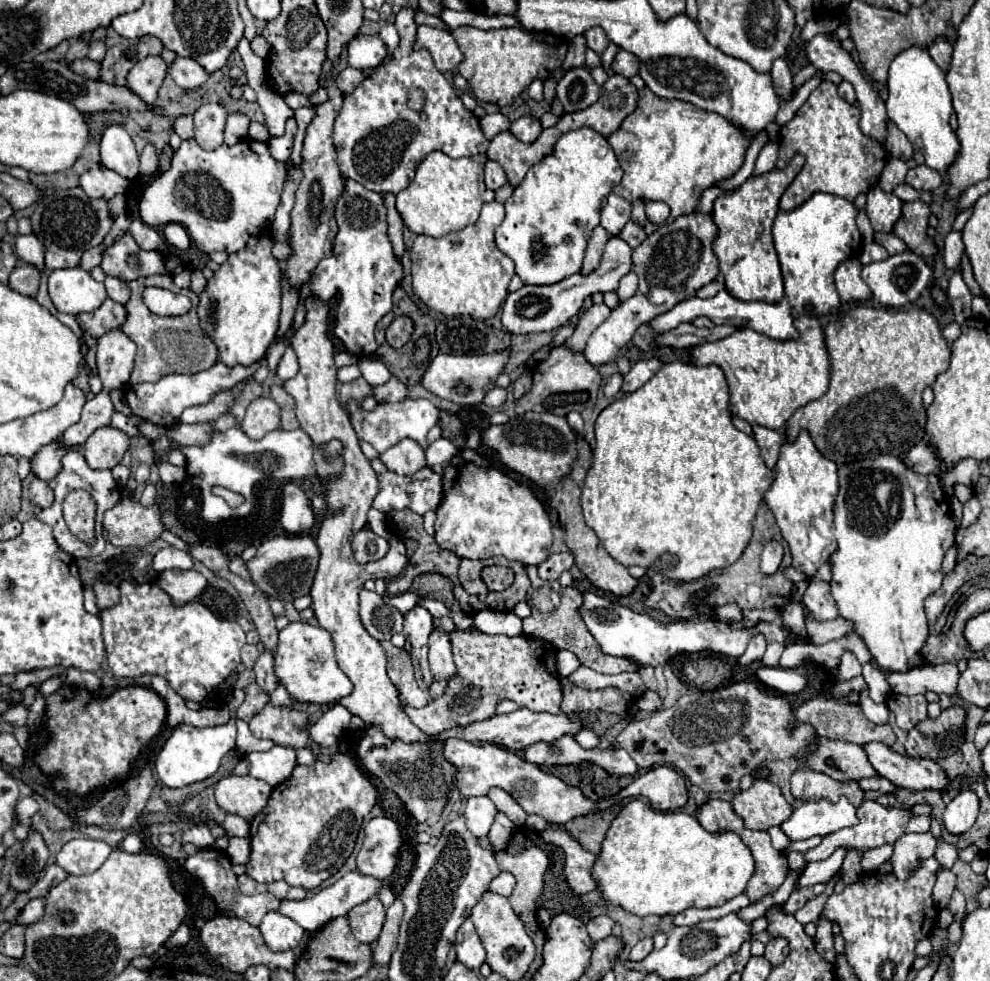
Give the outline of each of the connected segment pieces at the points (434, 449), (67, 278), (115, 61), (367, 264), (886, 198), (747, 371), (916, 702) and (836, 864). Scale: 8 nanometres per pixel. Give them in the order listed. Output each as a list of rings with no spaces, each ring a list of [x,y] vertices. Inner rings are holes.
[[[438,439],[426,449],[426,465],[430,469],[436,469],[436,473],[444,473],[448,467],[448,461],[458,453],[458,449],[448,439]]]
[[[82,267],[56,269],[48,275],[48,295],[60,313],[80,315],[96,311],[106,295],[104,283],[98,283]]]
[[[108,27],[106,37],[106,57],[100,63],[100,81],[108,85],[124,85],[128,71],[148,55],[160,55],[162,43],[156,37],[140,37],[140,39],[124,39],[112,27]]]
[[[346,179],[334,217],[338,223],[334,253],[330,259],[322,259],[314,269],[310,281],[304,285],[302,299],[316,295],[322,301],[328,301],[334,295],[340,295],[334,333],[352,355],[370,357],[378,347],[374,341],[374,327],[392,309],[392,293],[402,279],[402,263],[394,257],[386,235],[386,207],[380,193],[368,191],[360,183]]]
[[[872,187],[868,191],[866,213],[870,217],[874,231],[890,233],[896,221],[900,219],[900,207],[902,207],[902,201],[896,195],[884,193],[880,187]]]
[[[800,315],[796,319],[796,329],[798,339],[776,341],[744,327],[714,343],[692,347],[690,355],[698,367],[722,367],[730,385],[732,415],[748,421],[750,425],[782,429],[798,407],[820,399],[828,391],[830,383],[830,361],[824,345],[824,331],[818,319]]]
[[[892,693],[890,699],[886,701],[888,709],[896,717],[896,725],[904,731],[910,731],[916,727],[922,719],[928,717],[928,701],[924,695],[896,695]]]
[[[836,849],[836,853],[832,853],[832,857],[824,859],[824,861],[816,861],[816,863],[808,863],[804,873],[798,879],[800,887],[812,887],[816,883],[828,883],[842,867],[844,861],[844,853],[848,849]]]

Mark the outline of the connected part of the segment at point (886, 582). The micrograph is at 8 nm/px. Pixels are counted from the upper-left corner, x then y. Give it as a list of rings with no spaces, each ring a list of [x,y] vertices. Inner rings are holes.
[[[882,455],[874,461],[854,461],[854,463],[846,463],[838,469],[838,475],[840,475],[840,493],[836,497],[836,505],[834,505],[834,525],[832,525],[832,533],[838,541],[838,551],[832,555],[830,559],[830,565],[832,565],[832,595],[836,599],[836,605],[838,605],[838,611],[840,611],[840,617],[850,621],[854,625],[854,633],[858,633],[872,659],[878,663],[878,667],[884,667],[888,671],[896,671],[896,673],[906,673],[910,671],[914,665],[922,665],[924,659],[922,659],[922,653],[920,649],[924,647],[926,639],[928,639],[928,621],[926,621],[926,613],[924,613],[924,599],[938,591],[940,585],[942,585],[942,559],[944,559],[944,553],[948,551],[948,547],[954,543],[954,535],[956,535],[956,523],[952,519],[952,511],[950,511],[950,503],[948,503],[948,497],[944,495],[944,491],[938,487],[938,481],[934,475],[918,475],[918,473],[912,473],[904,463],[902,459],[898,457],[892,457],[892,455]]]

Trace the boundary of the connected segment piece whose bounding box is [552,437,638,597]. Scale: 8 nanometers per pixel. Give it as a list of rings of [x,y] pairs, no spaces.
[[[580,437],[580,439],[578,439],[578,457],[576,457],[576,461],[572,463],[570,475],[566,475],[566,477],[558,483],[558,487],[556,487],[556,491],[554,491],[554,497],[552,497],[552,507],[554,507],[554,509],[558,511],[558,515],[560,515],[560,525],[564,527],[564,541],[566,541],[568,549],[570,549],[572,555],[574,555],[576,567],[578,567],[598,589],[608,591],[608,593],[614,593],[614,595],[618,595],[618,597],[626,597],[626,595],[630,595],[630,593],[634,591],[634,587],[636,587],[638,581],[636,581],[634,577],[630,577],[630,573],[628,573],[628,569],[626,569],[624,565],[616,563],[616,561],[606,553],[606,549],[602,547],[602,543],[600,543],[600,539],[596,537],[596,533],[584,523],[584,517],[582,517],[580,493],[582,493],[584,479],[586,479],[586,473],[588,473],[590,467],[592,467],[592,451],[590,451],[588,443]]]

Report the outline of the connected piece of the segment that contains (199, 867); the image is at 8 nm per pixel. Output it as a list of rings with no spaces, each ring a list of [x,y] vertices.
[[[200,849],[196,855],[188,857],[186,863],[184,863],[186,871],[190,875],[194,875],[196,879],[202,881],[204,889],[216,899],[216,905],[220,911],[228,913],[228,915],[234,915],[234,917],[240,917],[244,921],[248,921],[250,925],[260,925],[262,917],[270,911],[276,911],[280,901],[272,895],[272,893],[260,893],[260,895],[242,895],[238,891],[238,885],[236,885],[236,875],[232,871],[232,863],[228,859],[226,853],[222,851],[216,851],[216,849]]]

